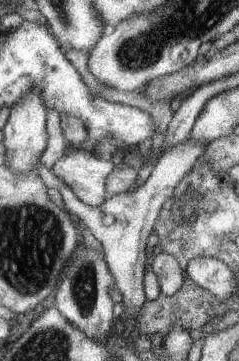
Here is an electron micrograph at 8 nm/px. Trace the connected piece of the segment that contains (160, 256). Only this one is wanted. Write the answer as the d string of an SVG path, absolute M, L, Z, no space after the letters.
M157 250L154 254L152 268L159 278L161 290L165 295L173 296L173 294L177 294L181 290L187 274L186 270L181 266L179 258L175 258L173 254Z

